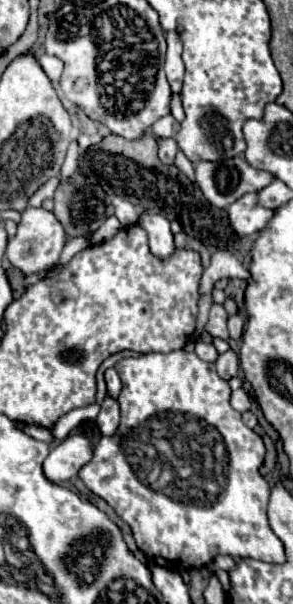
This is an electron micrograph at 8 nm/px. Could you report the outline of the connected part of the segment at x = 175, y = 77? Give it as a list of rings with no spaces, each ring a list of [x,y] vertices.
[[[167,33],[165,73],[167,73],[167,81],[169,81],[169,85],[171,85],[171,93],[181,93],[181,85],[183,85],[185,67],[183,67],[181,51],[183,51],[183,45],[181,45],[177,33]]]

